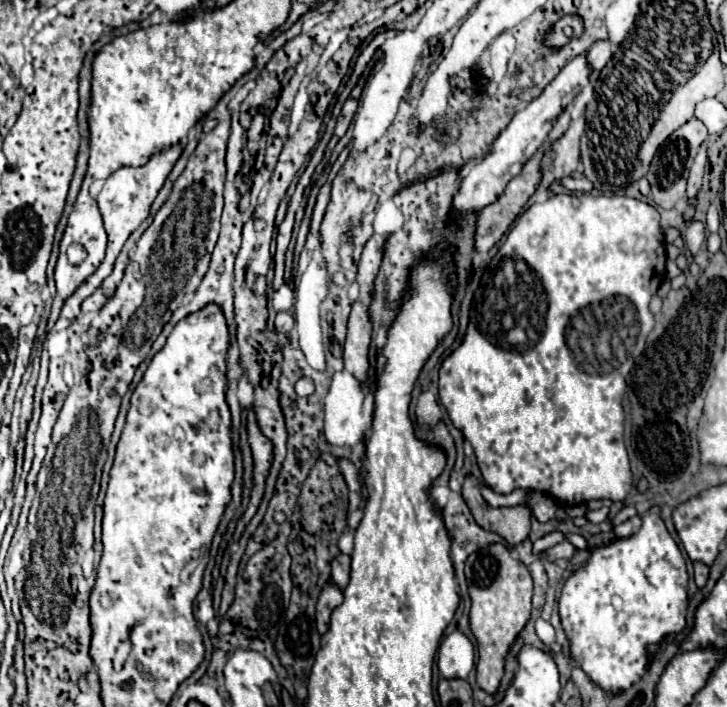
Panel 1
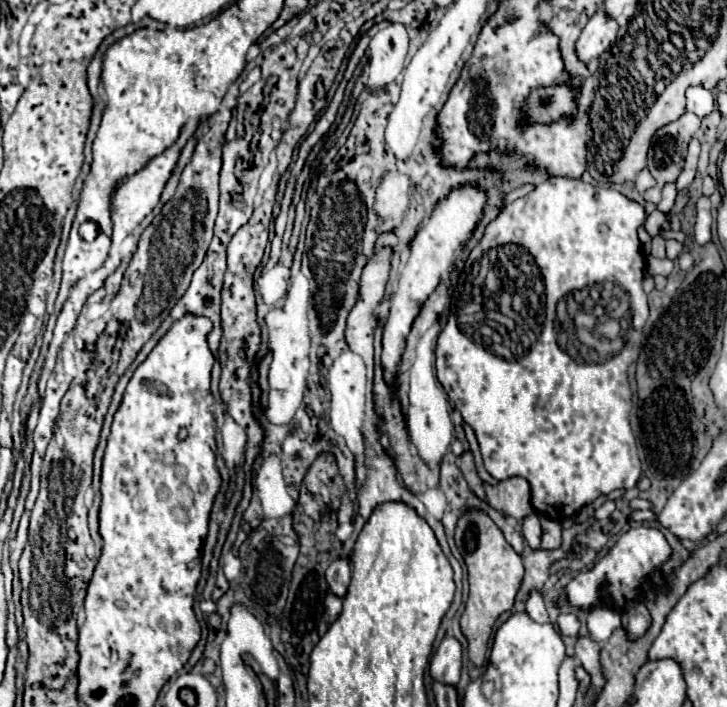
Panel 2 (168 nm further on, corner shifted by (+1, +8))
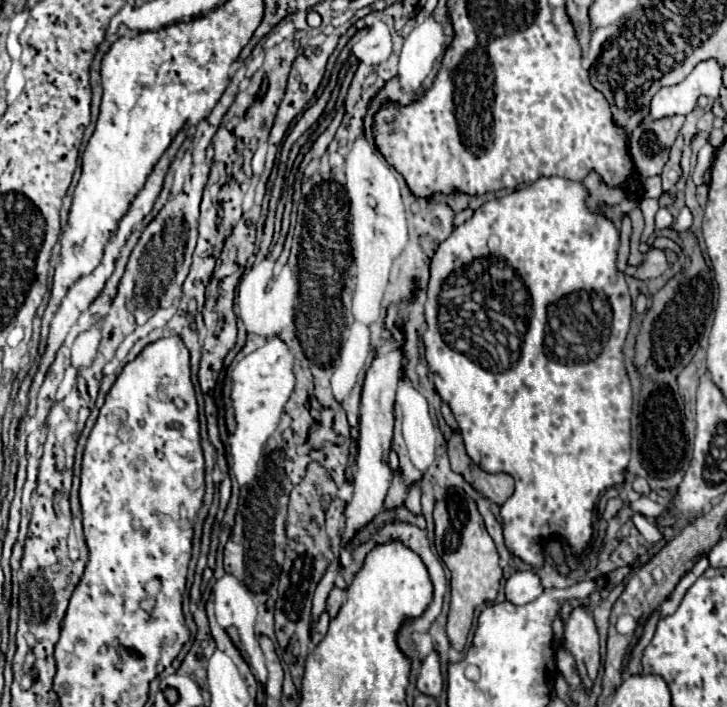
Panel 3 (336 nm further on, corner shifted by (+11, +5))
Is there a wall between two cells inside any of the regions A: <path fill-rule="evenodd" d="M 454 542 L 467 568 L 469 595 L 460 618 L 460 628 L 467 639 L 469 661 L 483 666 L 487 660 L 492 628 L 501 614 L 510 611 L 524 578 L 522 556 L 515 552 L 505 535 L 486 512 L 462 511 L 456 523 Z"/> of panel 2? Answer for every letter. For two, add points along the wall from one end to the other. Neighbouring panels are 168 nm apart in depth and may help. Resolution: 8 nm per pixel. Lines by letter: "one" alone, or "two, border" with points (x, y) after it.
A: one

